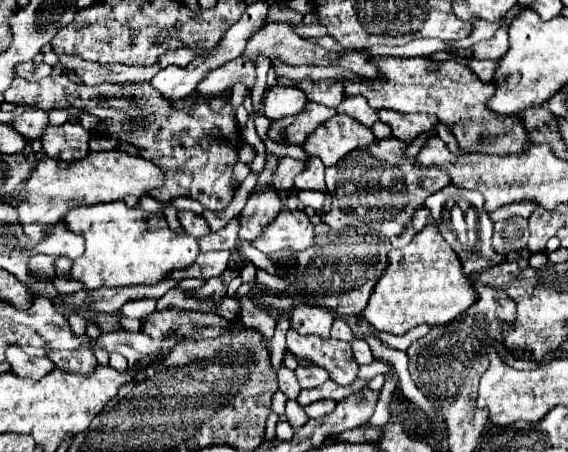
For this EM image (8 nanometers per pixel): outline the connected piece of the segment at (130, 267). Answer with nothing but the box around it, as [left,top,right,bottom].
[63,201,198,289]

